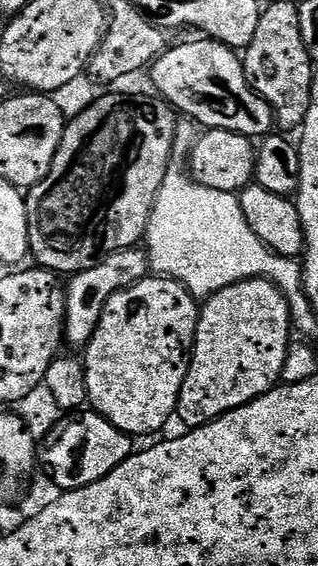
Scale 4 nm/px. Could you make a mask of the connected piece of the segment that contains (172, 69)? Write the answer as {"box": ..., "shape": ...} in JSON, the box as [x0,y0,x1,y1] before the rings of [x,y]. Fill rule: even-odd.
{"box":[148,37,276,137],"shape":[[[194,37],[191,43],[182,43],[179,47],[171,46],[154,60],[149,68],[148,76],[154,82],[159,96],[170,104],[175,112],[183,111],[187,120],[193,121],[199,128],[213,129],[219,127],[232,133],[265,137],[275,130],[276,120],[274,110],[254,91],[254,86],[248,81],[246,69],[239,52],[226,43],[209,37]]]}

